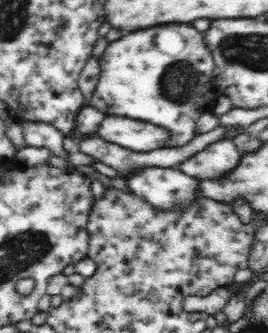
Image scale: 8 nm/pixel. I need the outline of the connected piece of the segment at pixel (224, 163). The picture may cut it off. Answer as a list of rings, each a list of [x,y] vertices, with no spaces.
[[[232,139],[214,141],[208,148],[181,162],[176,168],[197,178],[219,179],[240,162],[240,152]]]

